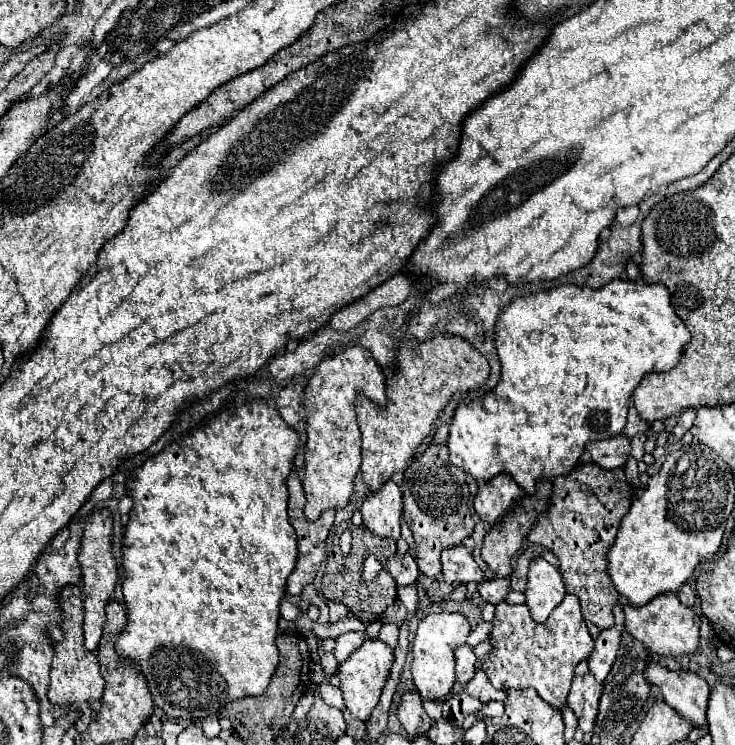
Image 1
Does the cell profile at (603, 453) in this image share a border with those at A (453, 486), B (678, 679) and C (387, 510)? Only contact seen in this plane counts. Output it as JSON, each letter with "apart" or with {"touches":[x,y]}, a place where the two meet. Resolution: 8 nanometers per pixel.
{"A":"apart","B":"apart","C":"apart"}

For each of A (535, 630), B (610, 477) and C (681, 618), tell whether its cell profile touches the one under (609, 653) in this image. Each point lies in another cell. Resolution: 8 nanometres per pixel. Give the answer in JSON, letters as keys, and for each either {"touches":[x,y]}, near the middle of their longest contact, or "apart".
{"A":{"touches":[592,650]},"B":{"touches":[613,616]},"C":{"touches":[625,617]}}

